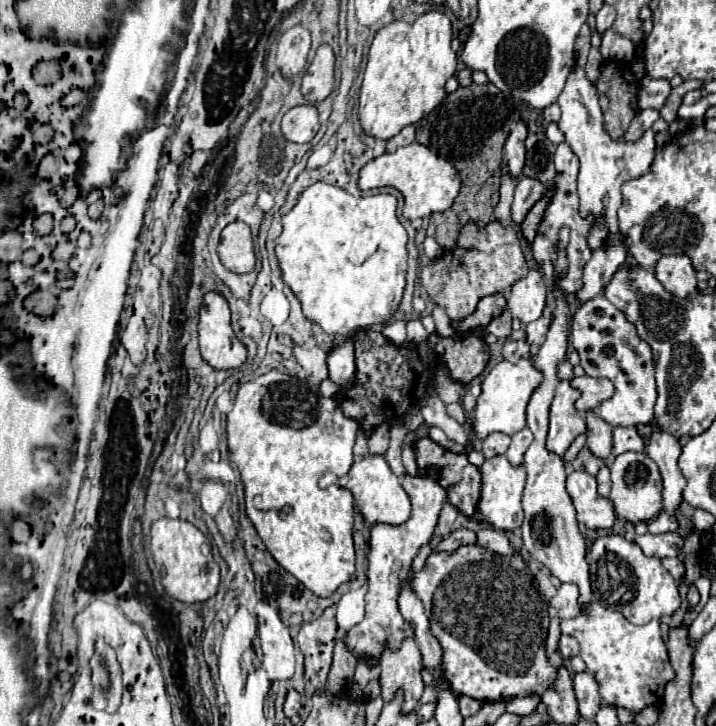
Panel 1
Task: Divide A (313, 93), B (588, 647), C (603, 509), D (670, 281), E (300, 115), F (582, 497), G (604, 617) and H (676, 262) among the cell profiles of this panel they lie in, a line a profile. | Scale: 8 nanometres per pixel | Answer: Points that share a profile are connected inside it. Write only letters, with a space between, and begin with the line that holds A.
A
B G
C F
D H
E

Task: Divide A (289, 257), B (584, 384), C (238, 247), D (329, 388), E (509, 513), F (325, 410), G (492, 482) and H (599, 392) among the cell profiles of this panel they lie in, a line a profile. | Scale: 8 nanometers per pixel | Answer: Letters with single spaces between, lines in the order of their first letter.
A
B H
C
D
E G
F

